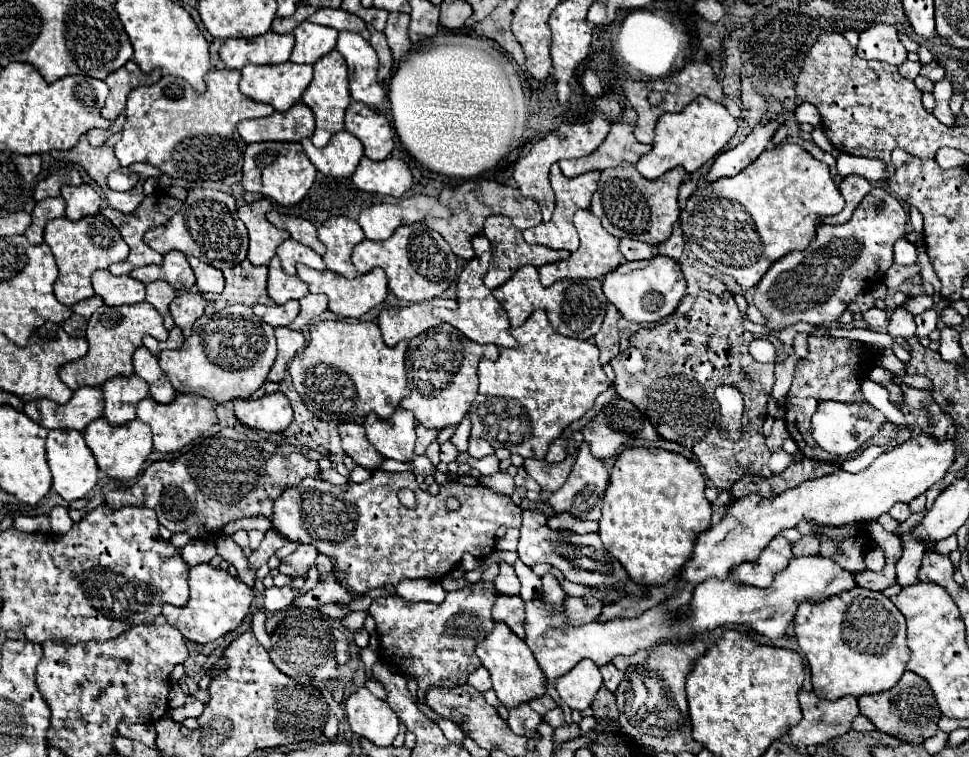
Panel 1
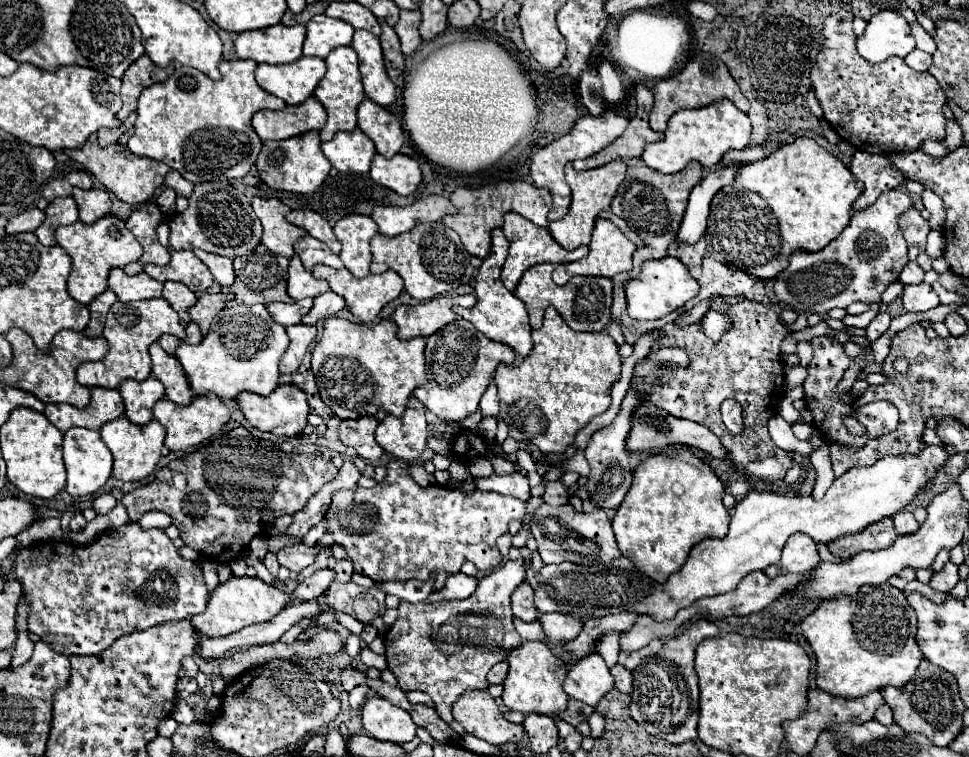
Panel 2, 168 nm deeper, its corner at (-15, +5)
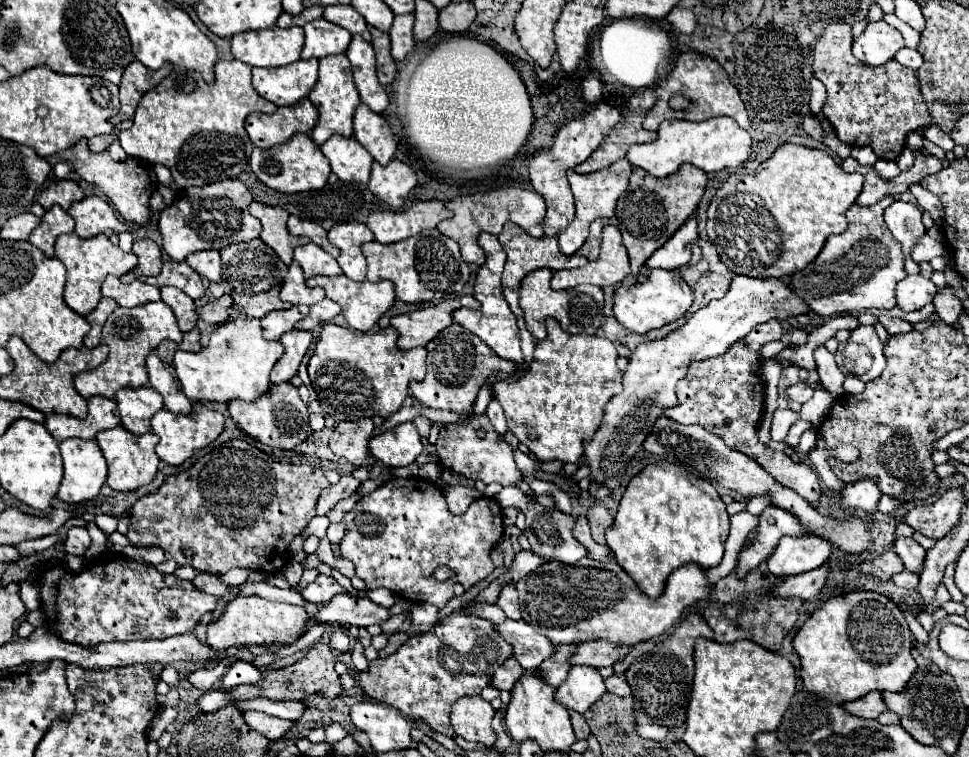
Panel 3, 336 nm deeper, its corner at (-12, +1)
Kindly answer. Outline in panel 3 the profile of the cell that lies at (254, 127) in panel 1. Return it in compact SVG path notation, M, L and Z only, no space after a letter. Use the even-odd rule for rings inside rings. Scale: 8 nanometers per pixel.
M304 98L294 106L282 106L274 114L250 114L246 118L246 132L254 146L268 148L274 144L284 144L290 136L304 132L310 134L318 122L318 110Z

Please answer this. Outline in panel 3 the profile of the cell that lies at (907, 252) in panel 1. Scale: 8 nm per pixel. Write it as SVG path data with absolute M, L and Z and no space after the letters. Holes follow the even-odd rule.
M896 200L884 210L884 222L894 234L894 238L902 244L902 252L910 254L914 244L922 238L924 224L922 224L922 212L918 206Z

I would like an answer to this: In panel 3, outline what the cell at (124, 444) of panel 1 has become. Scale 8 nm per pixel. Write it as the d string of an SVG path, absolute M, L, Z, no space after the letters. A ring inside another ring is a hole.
M118 426L118 428L110 428L110 430L100 432L96 436L96 442L98 442L98 446L100 446L100 450L102 450L102 454L104 454L106 462L108 462L106 484L112 490L130 492L130 490L136 490L136 488L140 488L140 486L154 480L154 476L158 472L158 464L160 464L160 458L154 452L154 446L158 444L158 436L154 432L134 436L132 432Z

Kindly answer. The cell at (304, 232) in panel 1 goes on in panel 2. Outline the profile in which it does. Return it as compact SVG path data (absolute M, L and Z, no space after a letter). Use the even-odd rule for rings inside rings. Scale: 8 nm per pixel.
M291 210L291 212L287 214L287 220L289 220L291 224L307 230L313 238L319 238L319 240L325 242L335 254L339 254L341 244L339 244L339 240L335 238L329 222L327 222L321 214L313 212L313 210Z

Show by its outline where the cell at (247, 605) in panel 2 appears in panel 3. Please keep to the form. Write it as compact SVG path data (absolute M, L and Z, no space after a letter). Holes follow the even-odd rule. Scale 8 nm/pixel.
M238 596L234 598L222 618L214 624L208 624L208 644L216 650L226 650L230 646L264 646L264 644L294 644L304 632L304 624L308 622L308 614L300 606L278 604L272 600L264 600L258 596Z

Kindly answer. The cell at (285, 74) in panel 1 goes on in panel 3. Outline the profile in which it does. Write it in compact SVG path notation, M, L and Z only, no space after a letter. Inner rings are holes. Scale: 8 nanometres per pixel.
M296 60L280 68L252 68L252 86L276 106L292 106L306 98L318 80L318 60Z

